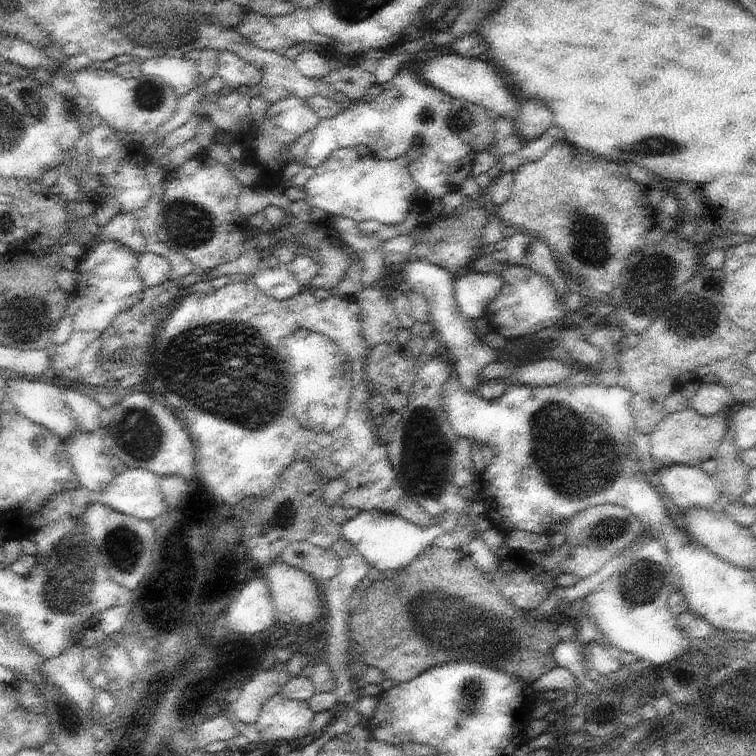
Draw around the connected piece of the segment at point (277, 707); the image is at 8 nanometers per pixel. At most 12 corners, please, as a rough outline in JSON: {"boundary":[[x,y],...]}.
{"boundary":[[278,692],[254,726],[262,743],[308,737],[315,712]]}

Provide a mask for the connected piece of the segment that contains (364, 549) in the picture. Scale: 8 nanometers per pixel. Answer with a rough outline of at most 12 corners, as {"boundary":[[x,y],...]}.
{"boundary":[[383,510],[359,512],[343,537],[371,567],[408,568],[446,531]]}

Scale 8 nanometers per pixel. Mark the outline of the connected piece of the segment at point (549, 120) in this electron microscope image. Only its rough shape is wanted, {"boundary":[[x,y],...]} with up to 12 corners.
{"boundary":[[528,98],[515,131],[534,142],[554,125],[554,114],[544,102]]}

